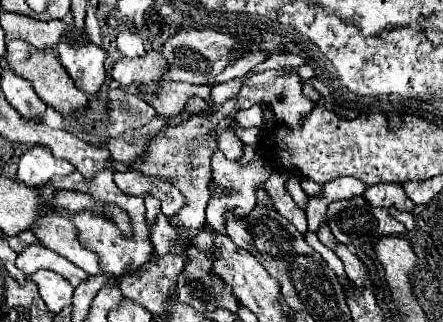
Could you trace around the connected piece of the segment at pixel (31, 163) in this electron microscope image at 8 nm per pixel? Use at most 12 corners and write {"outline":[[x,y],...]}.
{"outline":[[33,147],[19,159],[17,179],[43,187],[57,175],[75,173],[53,159],[47,147]]}

